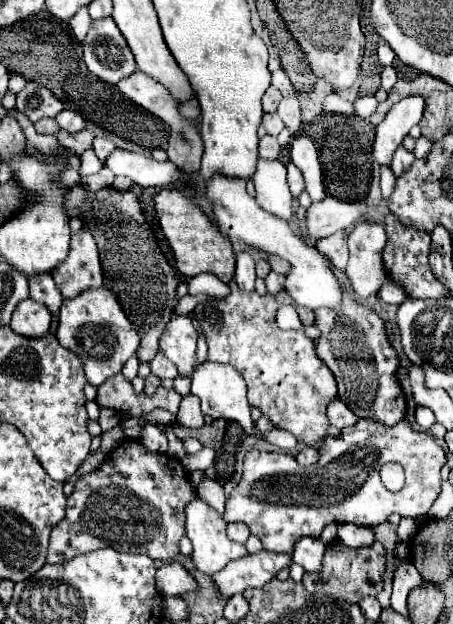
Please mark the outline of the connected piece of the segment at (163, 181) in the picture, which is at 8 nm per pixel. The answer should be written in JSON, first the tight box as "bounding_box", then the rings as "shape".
{"bounding_box":[107,149,191,187],"shape":[[[115,149],[107,159],[107,167],[115,175],[129,177],[133,183],[141,187],[165,187],[167,183],[189,179],[191,175],[177,169],[171,161],[155,161],[143,153],[133,153],[125,149]]]}

